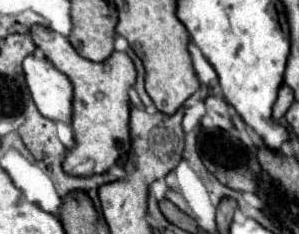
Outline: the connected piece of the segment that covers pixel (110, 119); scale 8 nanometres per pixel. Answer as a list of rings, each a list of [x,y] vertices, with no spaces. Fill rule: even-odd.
[[[35,25],[31,29],[35,45],[51,59],[51,63],[65,73],[73,87],[73,131],[77,137],[77,147],[69,151],[63,169],[69,175],[89,177],[89,175],[103,175],[107,169],[115,163],[119,163],[125,153],[131,151],[131,135],[129,135],[129,117],[131,117],[131,105],[129,105],[129,87],[135,85],[137,71],[133,61],[127,53],[115,51],[105,63],[91,63],[89,59],[81,57],[69,39],[63,35]]]

